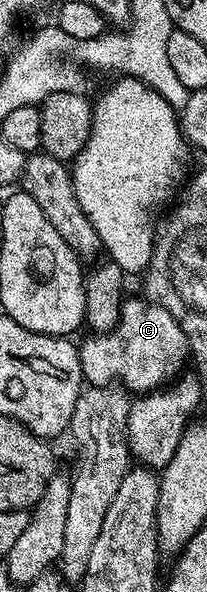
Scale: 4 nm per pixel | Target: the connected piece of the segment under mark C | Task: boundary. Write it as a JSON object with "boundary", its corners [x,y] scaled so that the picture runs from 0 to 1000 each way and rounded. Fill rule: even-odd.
{"boundary":[[[609,503],[585,512],[575,544],[536,559],[430,564],[415,566],[411,576],[386,576],[391,633],[415,650],[488,655],[570,649],[599,652],[628,664],[715,666],[812,650],[879,627],[870,622],[889,618],[894,608],[903,615],[903,576],[870,544],[744,507],[676,505]]]}

